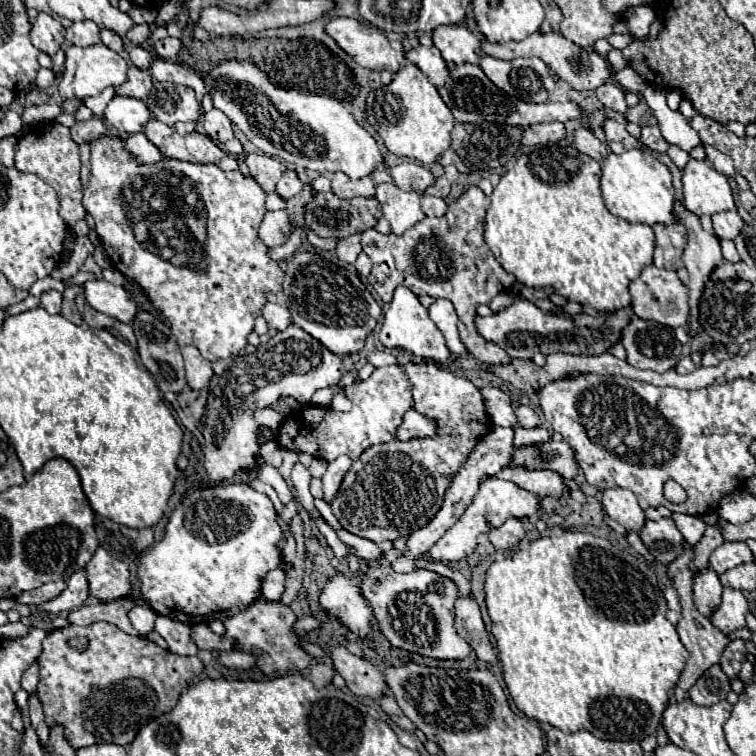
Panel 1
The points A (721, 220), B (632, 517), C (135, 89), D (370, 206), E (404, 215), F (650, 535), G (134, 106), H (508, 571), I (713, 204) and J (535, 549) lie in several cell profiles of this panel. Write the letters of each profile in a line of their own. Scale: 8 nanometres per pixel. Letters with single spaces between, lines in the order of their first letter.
A
B
C
D
E
F
G
H J
I

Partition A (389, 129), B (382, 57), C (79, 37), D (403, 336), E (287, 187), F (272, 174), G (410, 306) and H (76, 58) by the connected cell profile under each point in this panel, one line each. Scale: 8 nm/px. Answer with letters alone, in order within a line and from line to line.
A
B
C
D G
E
F
H

